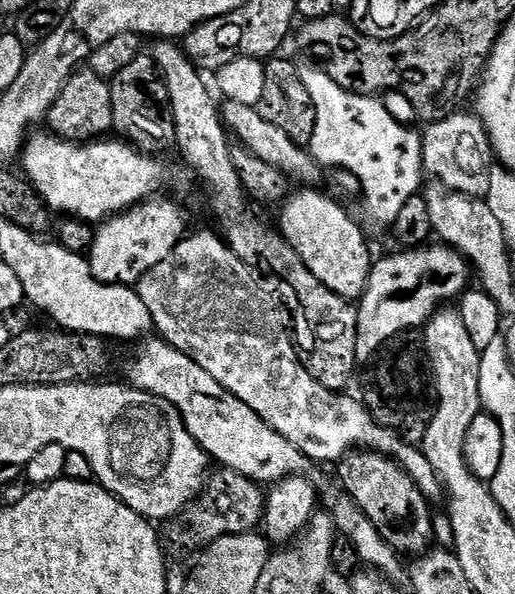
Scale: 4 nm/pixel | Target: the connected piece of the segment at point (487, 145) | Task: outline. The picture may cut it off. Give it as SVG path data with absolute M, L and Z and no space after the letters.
M457 110L444 120L437 120L427 125L428 129L422 132L422 158L424 159L424 171L429 177L435 178L450 192L457 192L463 196L477 198L487 197L490 190L490 174L494 167L494 153L492 143L488 140L488 131L479 116L471 111Z

